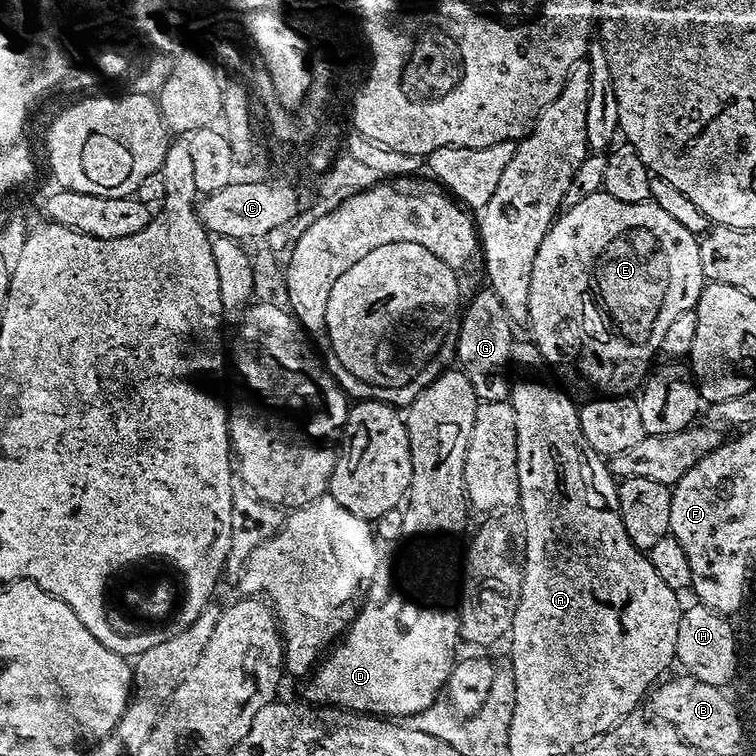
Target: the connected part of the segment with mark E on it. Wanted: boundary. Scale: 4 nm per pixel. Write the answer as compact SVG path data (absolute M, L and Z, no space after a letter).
M603 190L590 194L582 198L582 202L567 205L552 221L546 238L542 238L542 246L538 246L538 254L534 258L534 270L530 274L528 295L528 324L530 329L532 328L530 339L539 350L543 363L553 364L568 380L581 380L592 388L616 388L619 384L634 379L635 376L643 377L649 371L648 359L660 352L662 338L666 338L666 330L674 323L674 318L678 318L678 314L695 309L706 283L706 277L702 274L703 261L698 236L682 226L678 219L672 218L658 204L618 202L618 198Z

